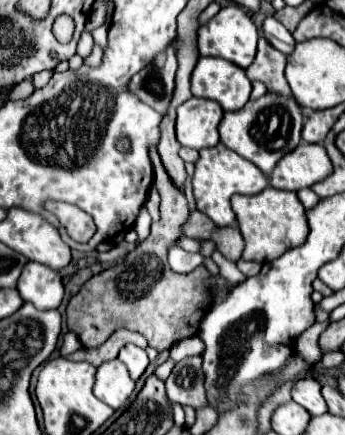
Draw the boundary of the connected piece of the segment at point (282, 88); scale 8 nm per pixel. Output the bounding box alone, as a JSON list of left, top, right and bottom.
[247,32,291,96]

